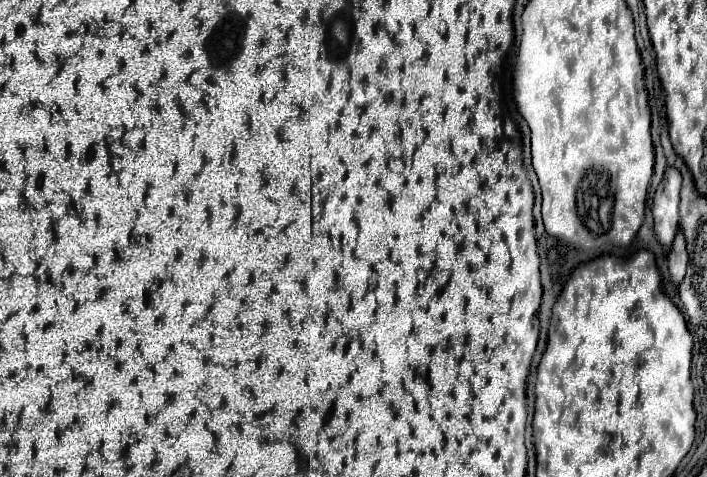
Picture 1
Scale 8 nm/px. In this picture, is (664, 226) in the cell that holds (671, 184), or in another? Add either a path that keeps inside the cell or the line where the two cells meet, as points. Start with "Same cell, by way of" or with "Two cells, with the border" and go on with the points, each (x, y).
Same cell, by way of (668, 215)

